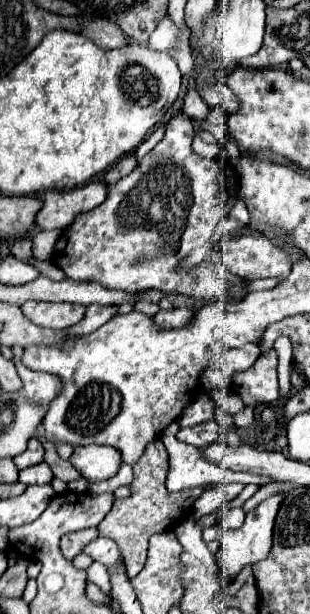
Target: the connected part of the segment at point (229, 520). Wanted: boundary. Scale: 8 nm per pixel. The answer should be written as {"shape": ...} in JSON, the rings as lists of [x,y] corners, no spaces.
{"shape":[[[226,510],[226,514],[222,516],[222,520],[220,520],[220,524],[224,526],[224,528],[240,528],[242,526],[242,522],[244,522],[244,510]]]}

